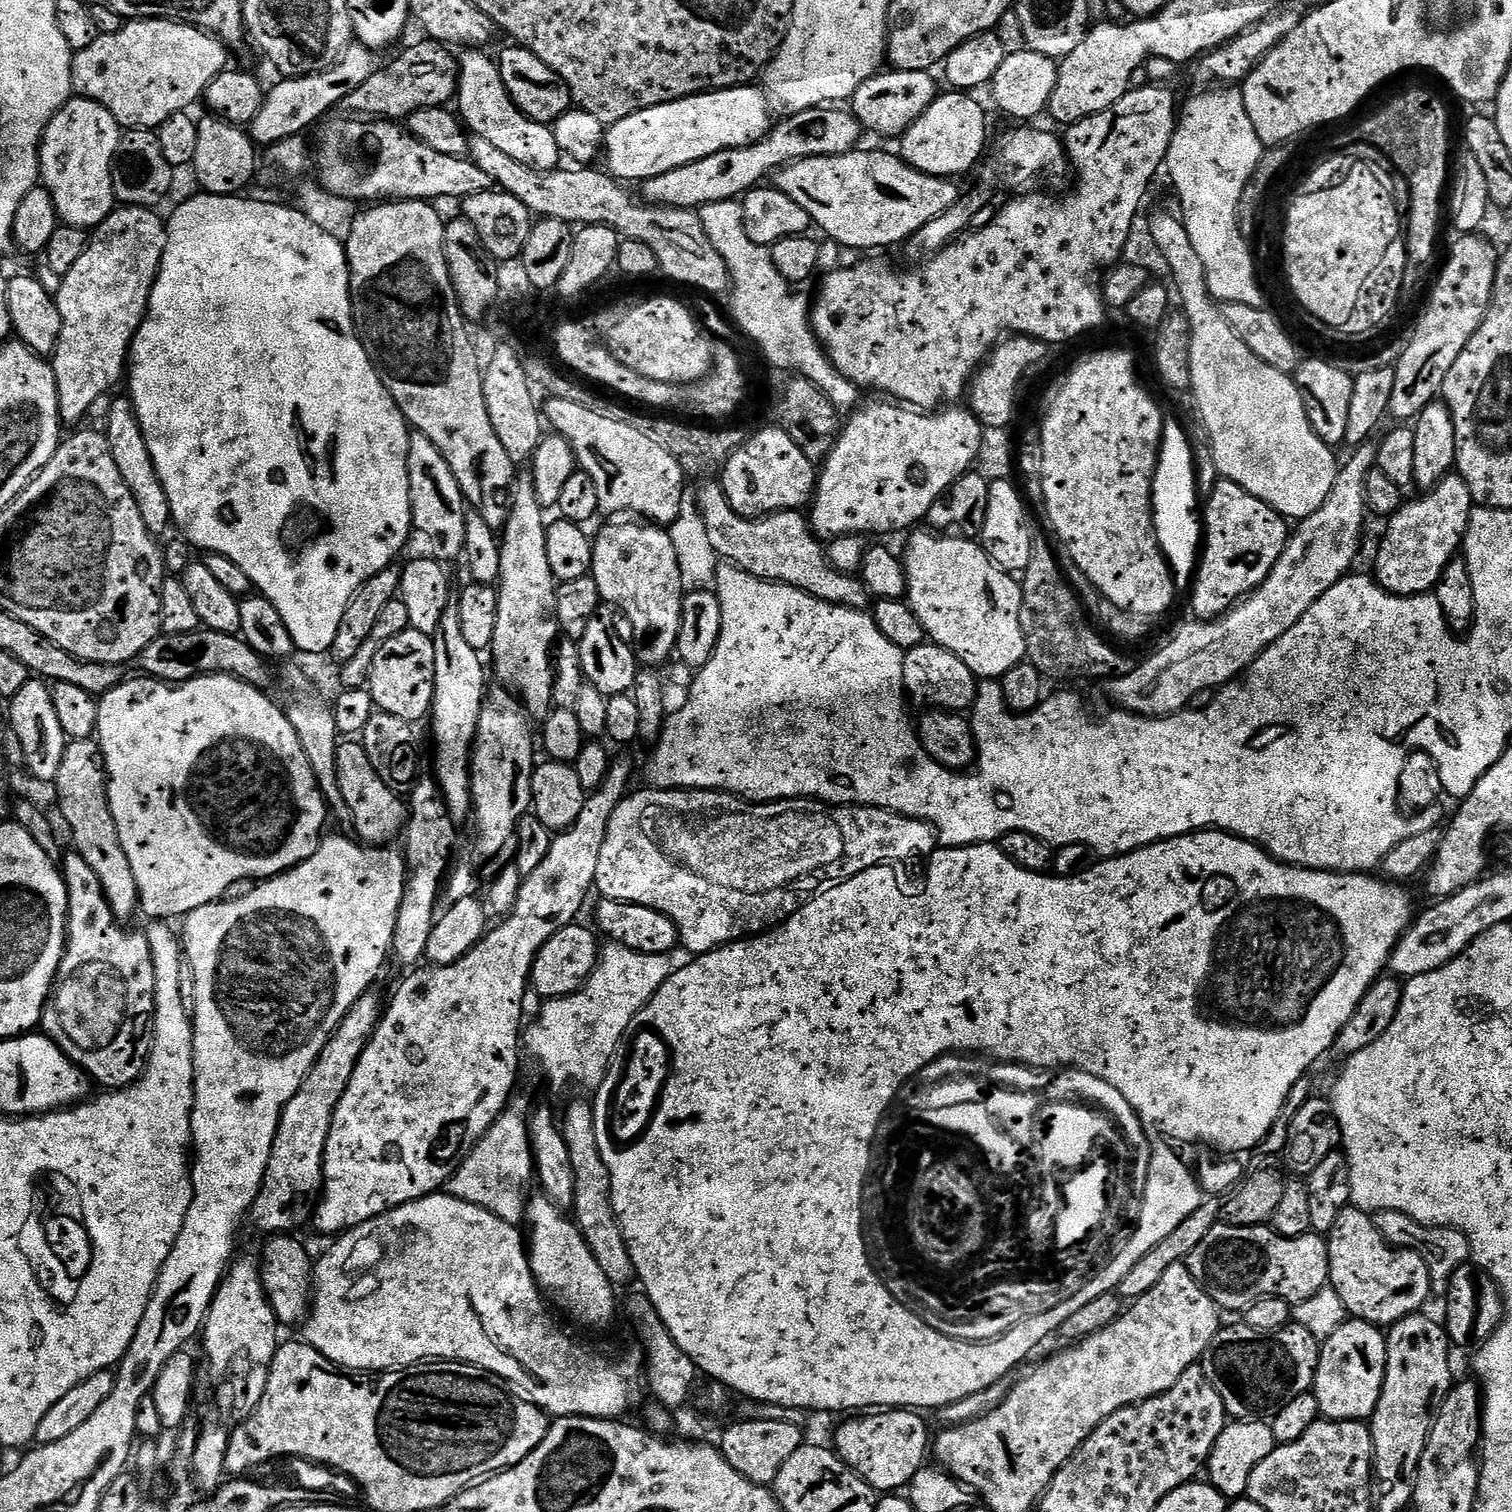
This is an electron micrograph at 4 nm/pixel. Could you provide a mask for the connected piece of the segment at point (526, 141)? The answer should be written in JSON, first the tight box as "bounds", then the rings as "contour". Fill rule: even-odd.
{"bounds":[458,50,562,172],"contour":[[[468,50],[458,60],[458,115],[467,131],[471,135],[488,139],[497,150],[502,150],[509,158],[514,158],[514,162],[522,162],[522,166],[533,168],[536,172],[559,169],[562,153],[551,127],[534,122],[526,114],[522,114],[502,82],[499,63],[493,57],[491,60],[488,54],[484,50]]]}

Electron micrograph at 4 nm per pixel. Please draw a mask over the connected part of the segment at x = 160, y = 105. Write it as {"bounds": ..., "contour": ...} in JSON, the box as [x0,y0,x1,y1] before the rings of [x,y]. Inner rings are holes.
{"bounds":[72,20,229,130],"contour":[[[130,20],[114,34],[100,35],[86,50],[73,55],[72,86],[77,97],[106,106],[121,129],[155,130],[170,114],[188,112],[191,104],[203,97],[210,82],[229,67],[228,52],[217,36],[193,24],[178,24],[174,20]]]}

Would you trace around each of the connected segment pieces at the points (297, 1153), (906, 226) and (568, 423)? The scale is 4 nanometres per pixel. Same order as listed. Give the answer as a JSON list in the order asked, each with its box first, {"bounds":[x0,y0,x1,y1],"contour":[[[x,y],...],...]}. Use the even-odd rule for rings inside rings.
[{"bounds":[250,990,382,1234],"contour":[[[376,990],[363,992],[326,1042],[322,1054],[318,1054],[314,1066],[306,1074],[302,1086],[298,1086],[294,1098],[286,1102],[278,1130],[274,1134],[264,1185],[260,1187],[250,1213],[250,1224],[252,1220],[253,1226],[263,1234],[292,1234],[297,1231],[295,1228],[303,1226],[307,1216],[309,1219],[314,1197],[322,1188],[324,1151],[334,1110],[338,1110],[338,1102],[342,1102],[342,1094],[346,1094],[354,1066],[358,1066],[358,1058],[366,1050],[374,1030],[380,1025],[381,1015],[382,1000],[380,1004]]]},{"bounds":[774,150,961,249],"contour":[[[857,150],[841,156],[819,156],[795,160],[775,173],[774,186],[798,202],[806,214],[810,214],[813,225],[828,235],[827,239],[838,243],[841,249],[848,248],[888,248],[891,244],[903,245],[909,236],[913,236],[926,222],[938,218],[954,202],[960,199],[961,189],[956,189],[951,179],[927,176],[916,168],[910,168],[899,155],[883,156],[880,152]]]},{"bounds":[546,399,686,526],"contour":[[[549,399],[546,420],[551,431],[557,436],[564,436],[572,444],[579,471],[590,474],[594,478],[594,486],[598,490],[598,506],[600,512],[633,512],[633,517],[643,518],[657,526],[669,526],[678,518],[679,500],[686,485],[686,473],[682,465],[675,460],[658,442],[650,442],[646,434],[638,434],[634,426],[626,426],[626,422],[613,422],[610,418],[601,418],[591,410],[577,406],[574,402],[562,402]]]}]

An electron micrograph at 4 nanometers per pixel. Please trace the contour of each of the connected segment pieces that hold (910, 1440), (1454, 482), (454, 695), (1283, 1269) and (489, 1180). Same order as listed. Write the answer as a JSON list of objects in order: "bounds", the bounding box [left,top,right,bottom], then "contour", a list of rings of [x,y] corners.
[{"bounds":[834,1410,930,1494],"contour":[[[876,1410],[871,1414],[860,1414],[857,1420],[848,1420],[836,1432],[834,1451],[852,1471],[858,1473],[877,1493],[892,1494],[897,1490],[907,1489],[914,1474],[925,1467],[924,1455],[930,1452],[930,1436],[928,1428],[919,1411],[916,1410]]]},{"bounds":[1374,474,1474,596],"contour":[[[1449,474],[1438,482],[1429,492],[1419,497],[1421,500],[1409,499],[1393,516],[1387,517],[1388,529],[1380,540],[1380,549],[1376,552],[1376,572],[1374,579],[1380,587],[1396,596],[1423,596],[1431,593],[1436,583],[1442,578],[1442,570],[1461,551],[1462,538],[1468,534],[1468,517],[1472,514],[1474,501],[1470,486],[1458,474]]]},{"bounds":[430,606,486,822],"contour":[[[454,606],[448,607],[446,614],[442,614],[442,622],[440,623],[440,631],[436,633],[434,637],[434,698],[432,699],[432,711],[430,713],[430,721],[432,720],[432,736],[436,739],[436,773],[434,773],[434,779],[440,789],[440,794],[443,796],[446,806],[448,807],[448,813],[452,816],[452,819],[456,822],[462,822],[470,816],[472,812],[472,774],[470,771],[470,757],[472,754],[472,745],[476,738],[476,727],[478,726],[478,718],[480,712],[484,708],[484,702],[486,699],[486,687],[484,688],[484,668],[486,672],[486,664],[482,661],[481,653],[474,650],[474,646],[470,646],[466,643],[466,638],[462,635],[462,626],[458,619],[458,610]]]},{"bounds":[1186,1222,1330,1313],"contour":[[[1217,1222],[1186,1263],[1202,1290],[1206,1290],[1216,1307],[1225,1313],[1243,1313],[1267,1296],[1277,1296],[1295,1306],[1313,1298],[1330,1284],[1328,1241],[1323,1235],[1286,1238],[1271,1226],[1262,1224],[1239,1228]]]},{"bounds":[446,1110,534,1225],"contour":[[[505,1110],[499,1113],[493,1126],[451,1173],[446,1185],[451,1195],[490,1210],[498,1218],[519,1225],[526,1216],[524,1187],[534,1180],[532,1147],[528,1141],[525,1113]]]}]

